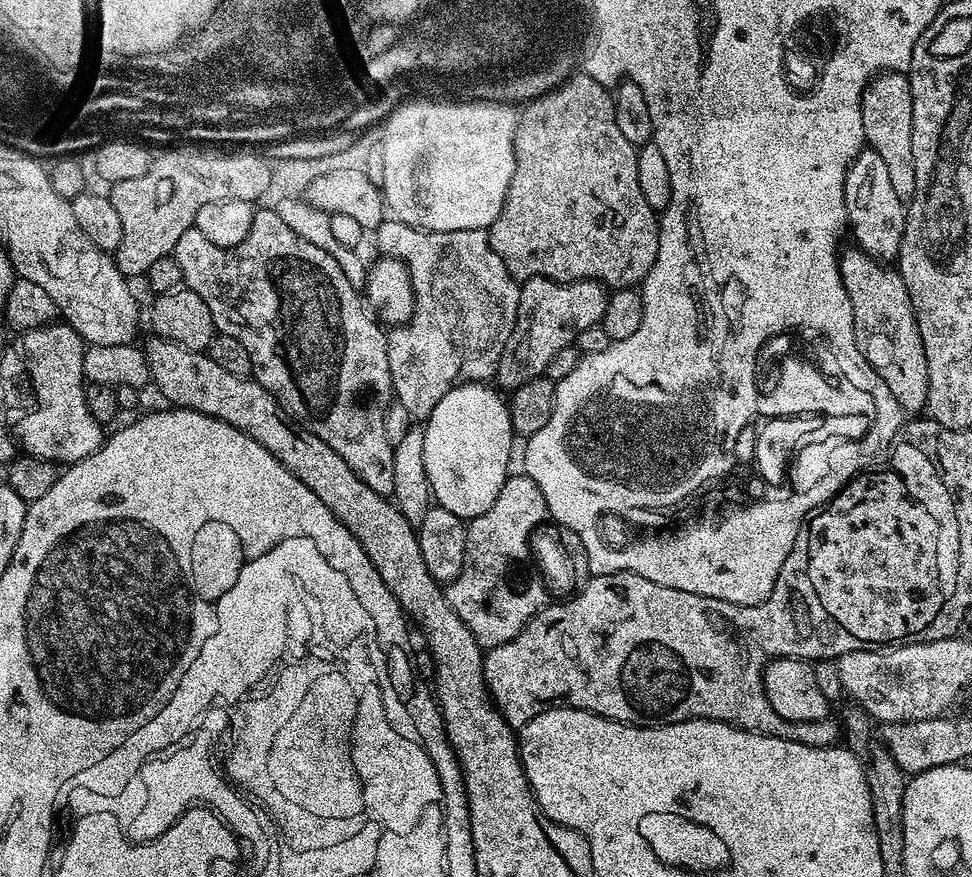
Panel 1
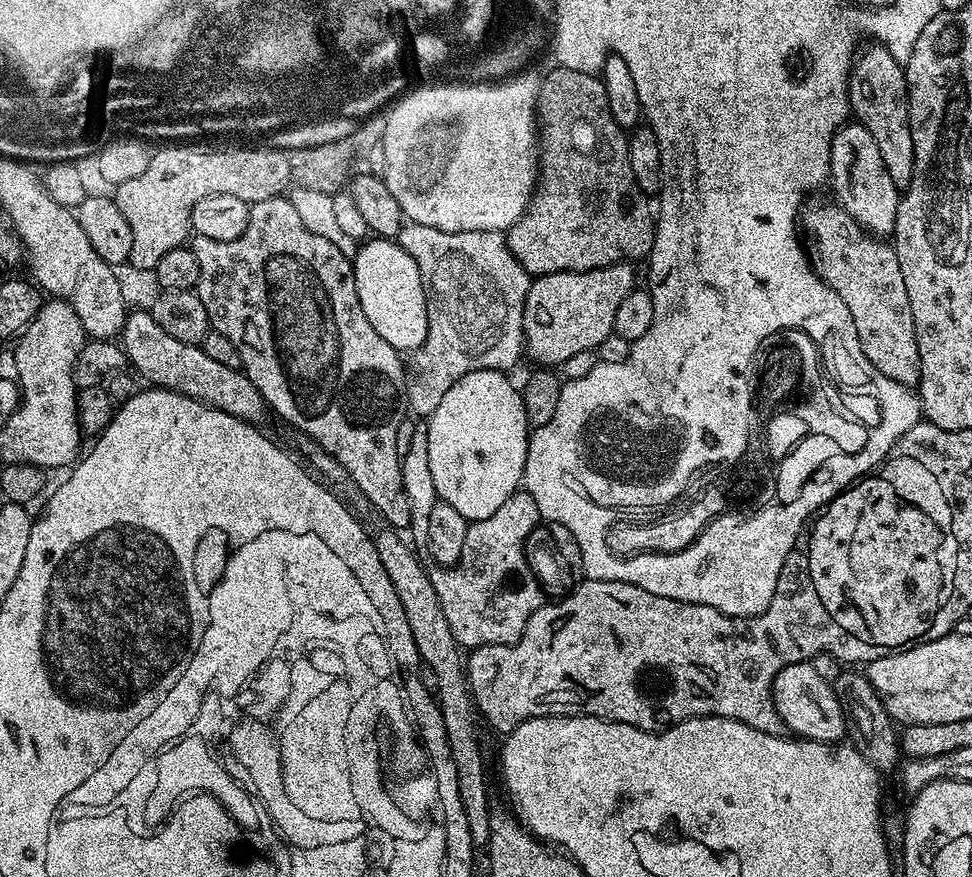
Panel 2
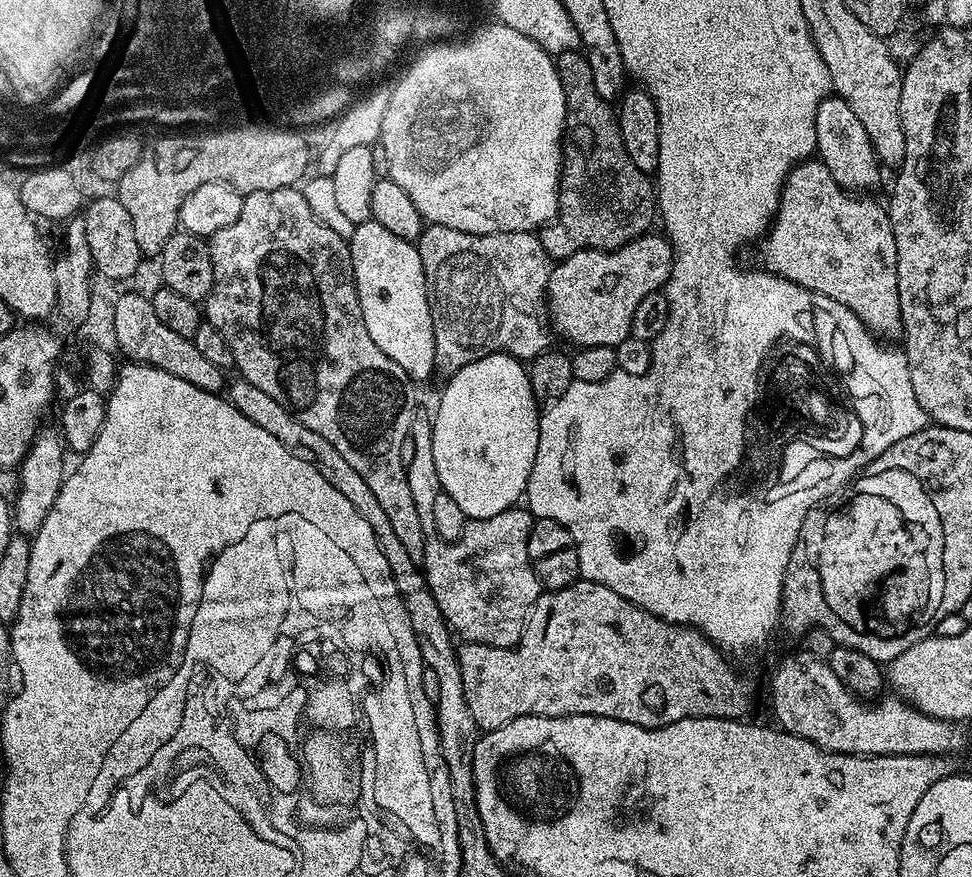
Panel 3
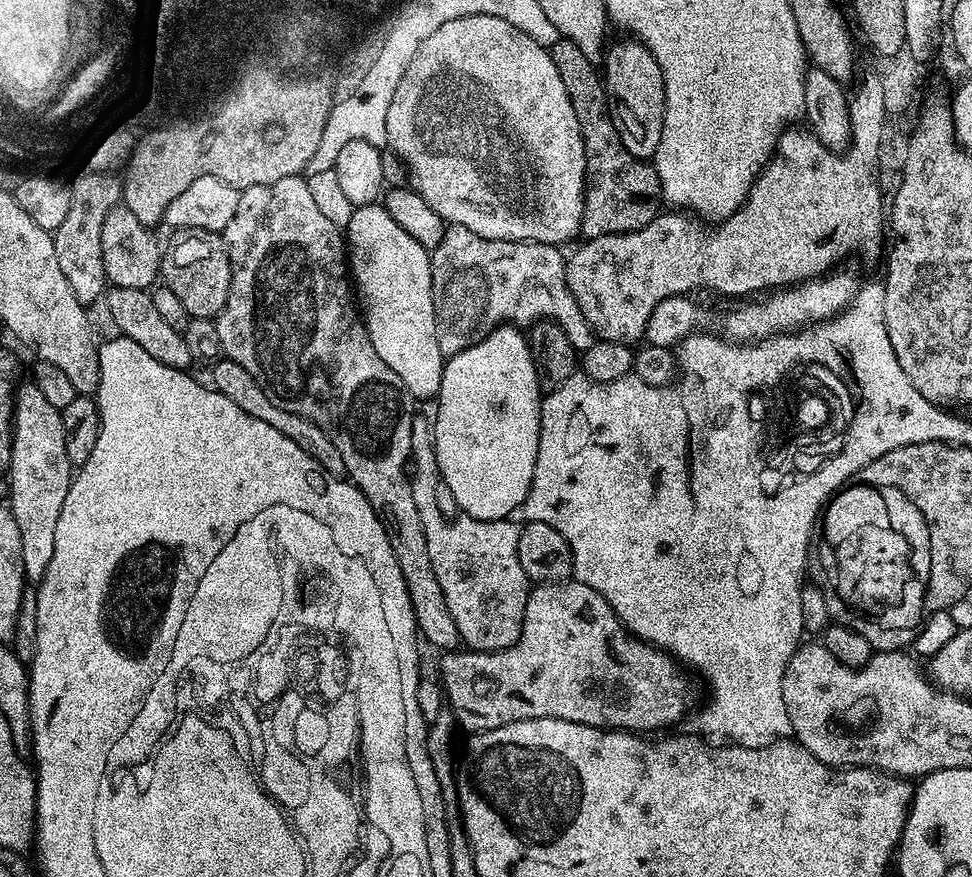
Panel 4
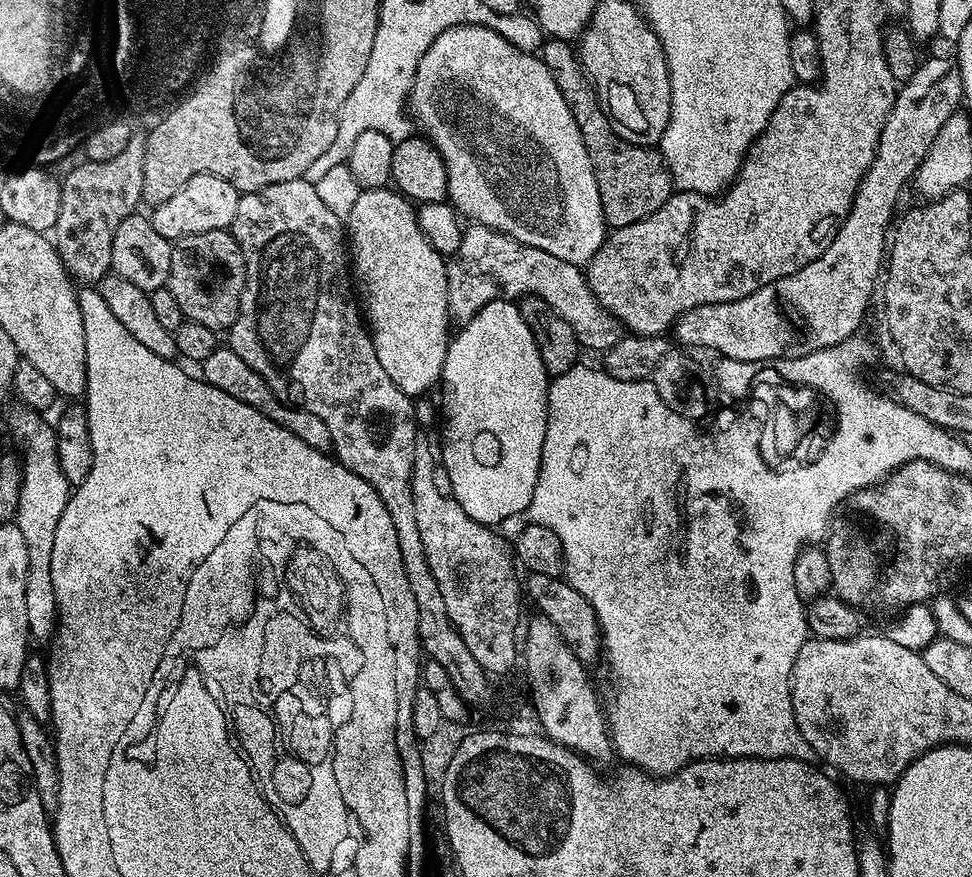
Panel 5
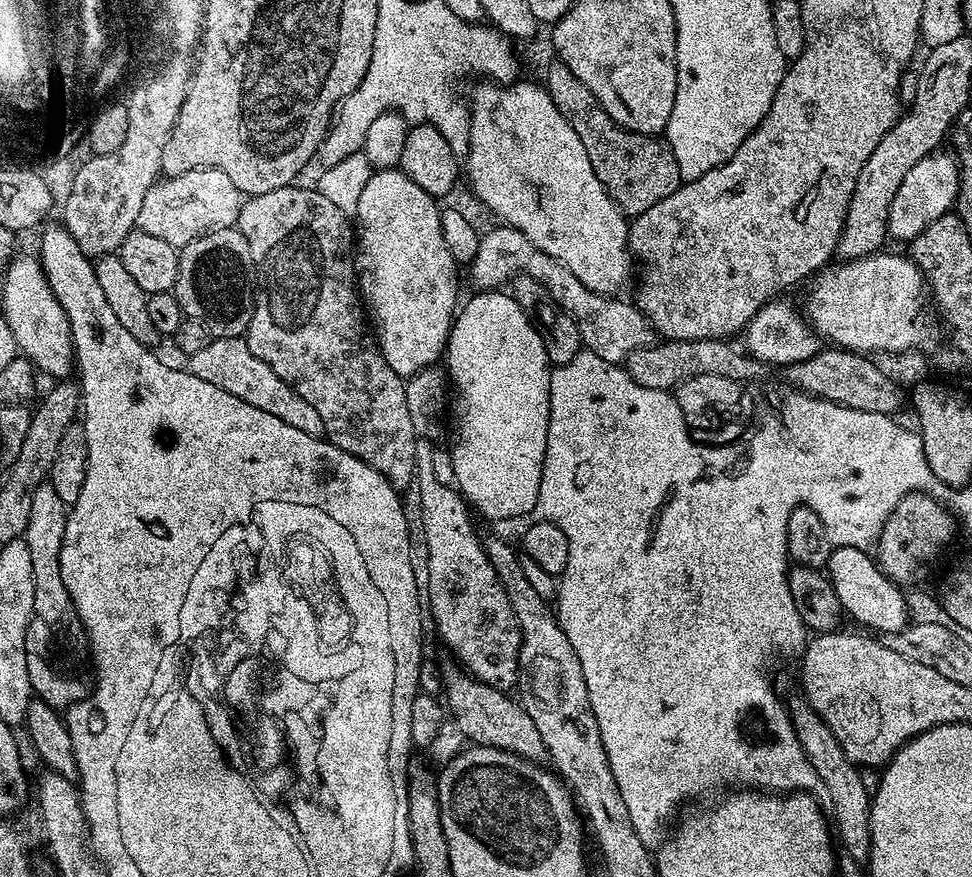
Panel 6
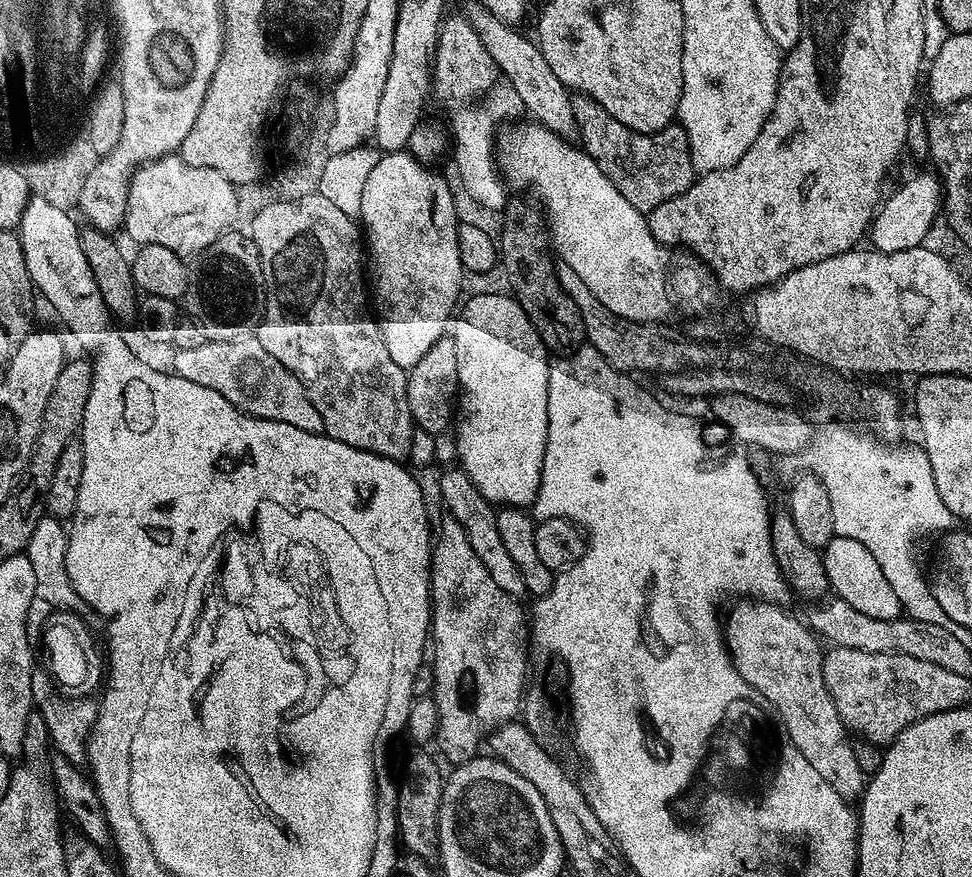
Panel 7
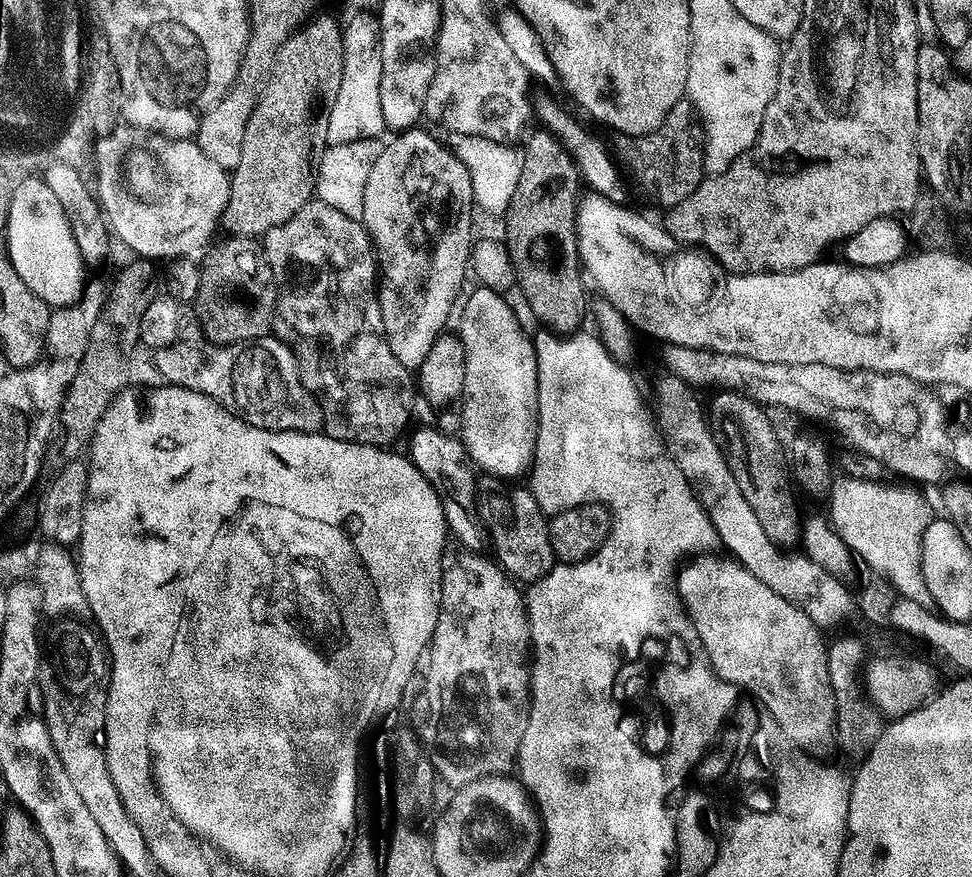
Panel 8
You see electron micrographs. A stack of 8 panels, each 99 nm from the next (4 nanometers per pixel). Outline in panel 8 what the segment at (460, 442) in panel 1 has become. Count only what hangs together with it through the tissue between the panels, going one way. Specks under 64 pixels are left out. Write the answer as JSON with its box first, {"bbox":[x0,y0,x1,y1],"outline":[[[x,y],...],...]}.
{"bbox":[458,286,538,478],"outline":[[[479,286],[473,287],[473,289],[473,292],[468,296],[468,301],[466,301],[467,296],[463,301],[463,304],[465,303],[464,313],[460,316],[460,328],[458,328],[458,335],[462,346],[465,347],[465,384],[462,399],[458,404],[458,411],[462,418],[462,430],[460,431],[459,439],[464,441],[464,449],[467,450],[473,465],[481,473],[487,474],[492,478],[509,478],[508,476],[520,475],[523,477],[531,469],[532,459],[536,453],[536,431],[538,430],[538,418],[536,417],[536,387],[538,386],[538,378],[536,377],[536,346],[533,337],[531,335],[527,336],[524,333],[524,328],[520,325],[520,320],[516,317],[515,310],[504,301],[505,297],[501,293]]]}

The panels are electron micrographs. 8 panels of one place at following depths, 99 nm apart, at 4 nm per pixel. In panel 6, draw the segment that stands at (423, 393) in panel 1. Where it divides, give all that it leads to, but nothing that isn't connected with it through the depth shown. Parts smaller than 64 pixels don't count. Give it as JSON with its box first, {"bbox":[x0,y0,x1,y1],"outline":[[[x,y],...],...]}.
{"bbox":[470,226,658,365],"outline":[[[493,226],[480,238],[478,254],[474,254],[470,265],[472,280],[480,290],[496,290],[507,285],[512,277],[522,275],[542,282],[552,293],[552,301],[562,311],[567,312],[578,326],[581,345],[587,351],[598,354],[598,358],[606,358],[606,362],[623,365],[634,350],[642,350],[650,344],[657,343],[658,333],[644,313],[635,303],[628,304],[624,298],[600,296],[594,290],[582,286],[574,274],[562,262],[555,260],[550,254],[538,250],[526,234],[507,226]]]}

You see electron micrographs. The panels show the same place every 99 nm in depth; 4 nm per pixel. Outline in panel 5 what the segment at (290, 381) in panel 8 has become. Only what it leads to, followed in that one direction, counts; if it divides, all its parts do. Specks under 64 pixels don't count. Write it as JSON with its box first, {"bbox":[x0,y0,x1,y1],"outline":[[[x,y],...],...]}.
{"bbox":[202,346,332,452],"outline":[[[231,346],[216,347],[214,354],[210,354],[210,358],[203,360],[202,368],[204,368],[202,379],[210,386],[222,390],[222,394],[230,394],[234,398],[238,398],[238,402],[246,402],[246,406],[254,406],[254,410],[262,413],[266,420],[278,422],[282,426],[286,426],[286,430],[290,430],[298,438],[302,438],[302,442],[306,442],[306,446],[314,446],[314,450],[319,452],[332,452],[332,439],[326,422],[322,422],[322,418],[318,418],[318,414],[310,414],[305,408],[294,408],[283,404],[272,393],[266,381],[257,372],[250,370],[250,366],[246,366],[246,362],[242,362],[242,358],[238,358],[238,354],[234,354]]]}

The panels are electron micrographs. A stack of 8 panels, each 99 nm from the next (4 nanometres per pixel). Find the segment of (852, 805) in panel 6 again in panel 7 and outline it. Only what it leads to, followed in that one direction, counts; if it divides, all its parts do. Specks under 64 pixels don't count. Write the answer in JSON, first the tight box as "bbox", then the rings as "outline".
{"bbox":[722,598,866,801],"outline":[[[751,598],[741,599],[733,604],[736,605],[729,610],[728,616],[726,612],[726,623],[722,631],[728,654],[732,657],[732,664],[738,670],[738,674],[747,684],[752,685],[760,696],[764,695],[765,702],[772,707],[771,711],[780,717],[780,725],[786,730],[790,742],[794,742],[794,746],[810,762],[810,766],[814,766],[814,770],[818,770],[818,774],[826,778],[830,786],[834,786],[834,790],[843,800],[859,801],[864,795],[866,775],[858,766],[853,741],[848,741],[850,733],[830,698],[830,692],[826,690],[822,674],[824,652],[816,633],[803,619],[795,620],[787,612],[789,609],[779,604]]]}

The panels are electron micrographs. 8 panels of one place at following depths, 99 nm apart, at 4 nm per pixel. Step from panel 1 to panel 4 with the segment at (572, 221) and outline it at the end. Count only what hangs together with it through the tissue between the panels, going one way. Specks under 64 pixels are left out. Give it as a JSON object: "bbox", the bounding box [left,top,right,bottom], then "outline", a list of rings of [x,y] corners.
{"bbox":[570,80,662,240],"outline":[[[572,80],[570,98],[574,98],[574,110],[578,114],[578,122],[584,139],[584,153],[586,154],[586,170],[584,171],[584,209],[580,223],[580,236],[593,240],[599,236],[633,232],[646,226],[662,208],[660,194],[660,179],[655,167],[648,160],[639,160],[634,154],[622,146],[622,138],[618,138],[618,130],[614,126],[612,116],[608,112],[608,102],[602,102],[604,81]]]}

